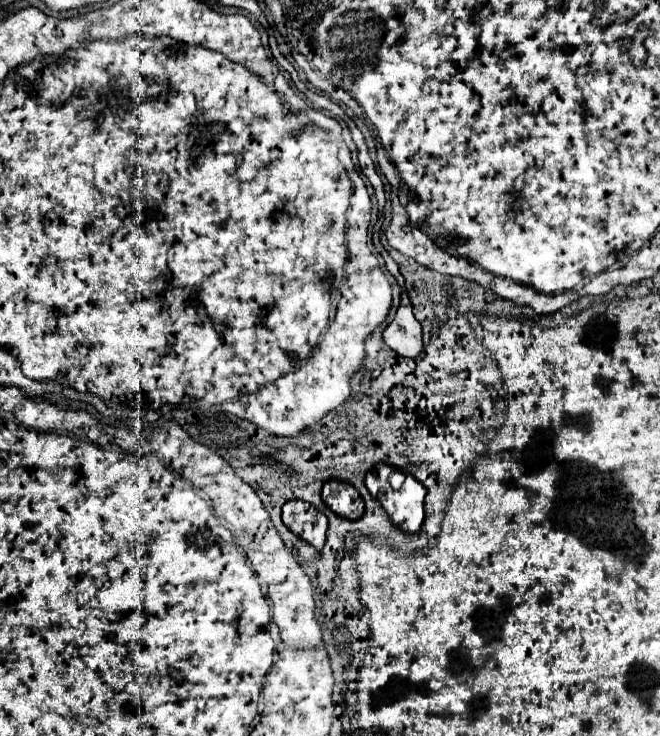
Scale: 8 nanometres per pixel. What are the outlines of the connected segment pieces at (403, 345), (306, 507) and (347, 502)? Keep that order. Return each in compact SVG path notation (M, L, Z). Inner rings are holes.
M406 295L396 311L394 321L382 333L384 343L402 357L416 357L422 351L422 327L412 315L412 305Z
M288 501L282 507L284 525L314 549L322 549L326 541L328 519L306 501Z
M328 481L322 489L322 501L332 513L350 521L356 521L356 517L364 515L364 501L360 493L348 483Z

